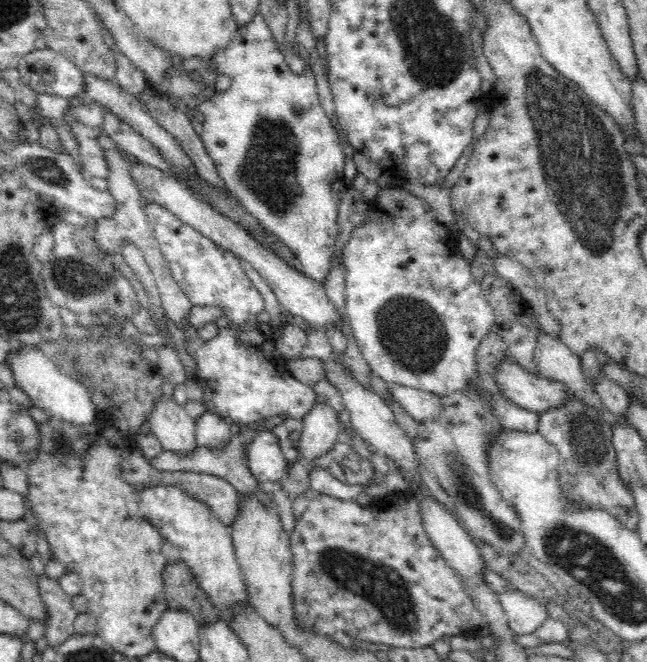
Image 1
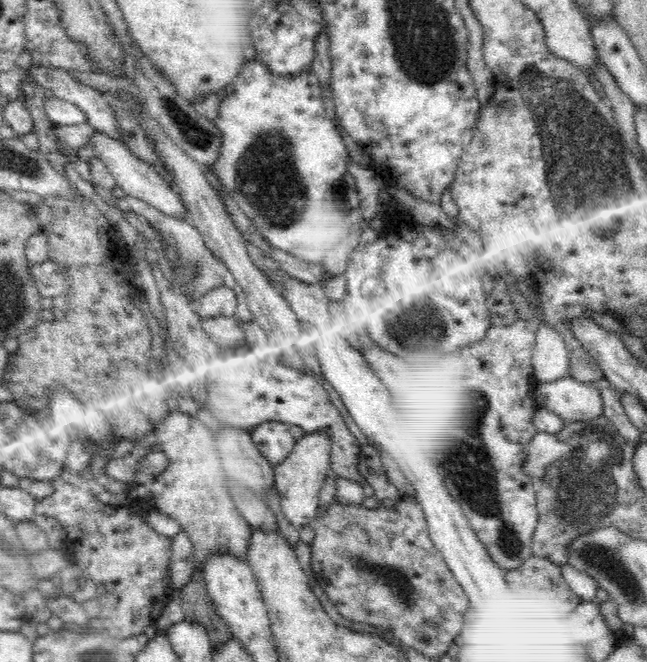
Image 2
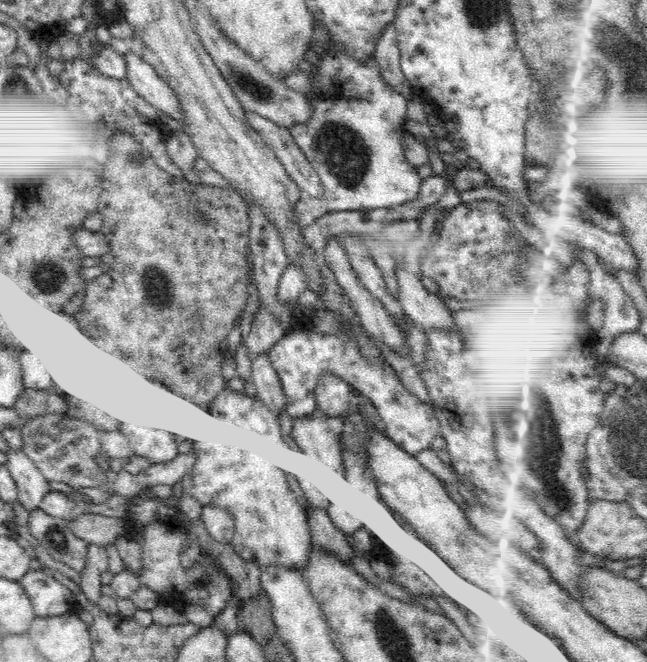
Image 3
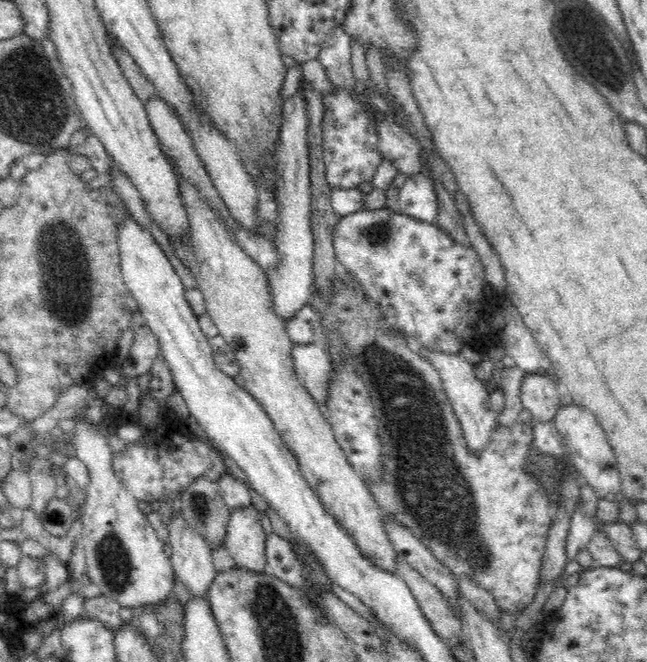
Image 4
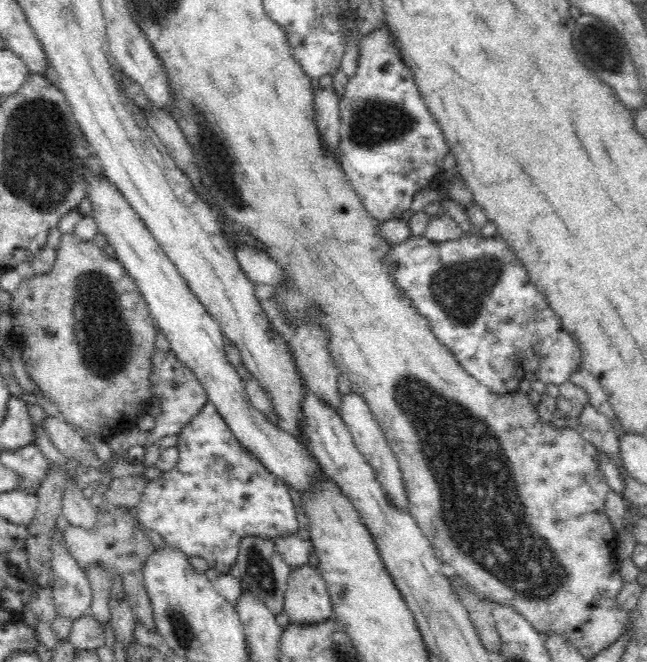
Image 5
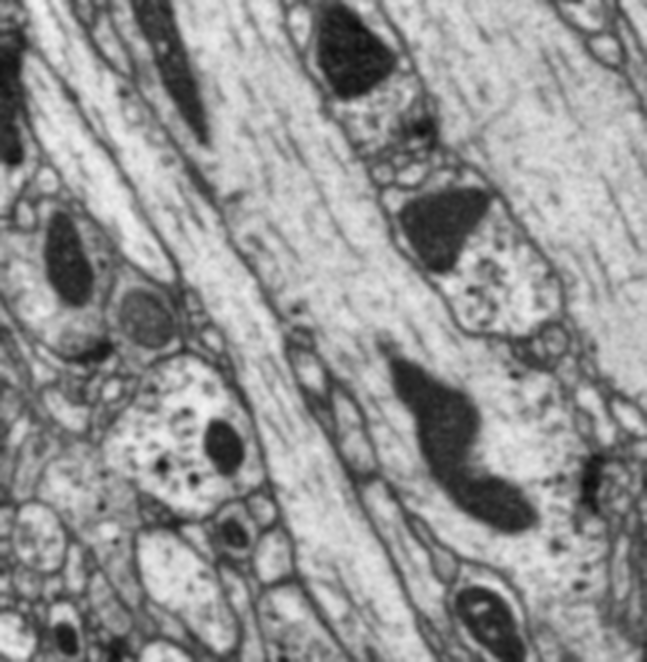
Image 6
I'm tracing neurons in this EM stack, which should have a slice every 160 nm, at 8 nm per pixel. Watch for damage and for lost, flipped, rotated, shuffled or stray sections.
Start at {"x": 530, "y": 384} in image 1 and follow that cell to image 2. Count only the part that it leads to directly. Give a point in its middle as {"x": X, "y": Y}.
{"x": 570, "y": 400}

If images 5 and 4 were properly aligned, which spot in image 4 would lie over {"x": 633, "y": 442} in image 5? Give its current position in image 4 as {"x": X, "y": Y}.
{"x": 588, "y": 430}

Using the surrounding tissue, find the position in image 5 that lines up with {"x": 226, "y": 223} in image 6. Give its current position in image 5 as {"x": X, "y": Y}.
{"x": 258, "y": 280}

